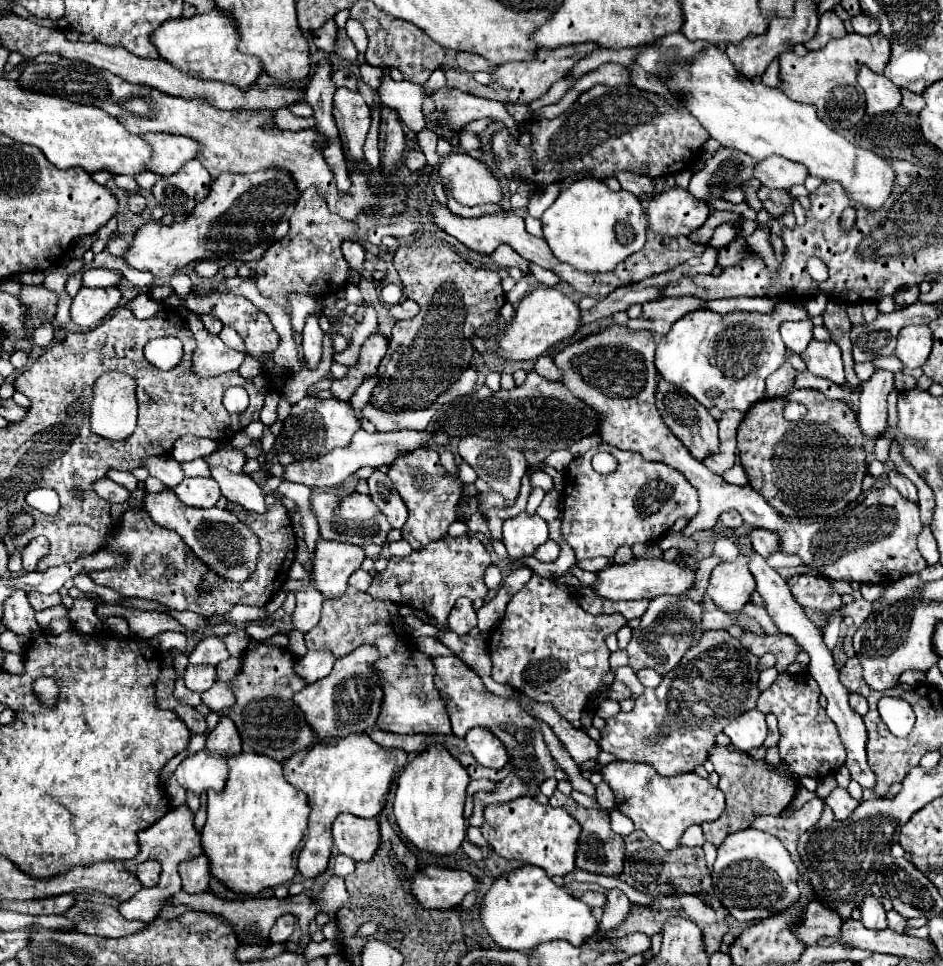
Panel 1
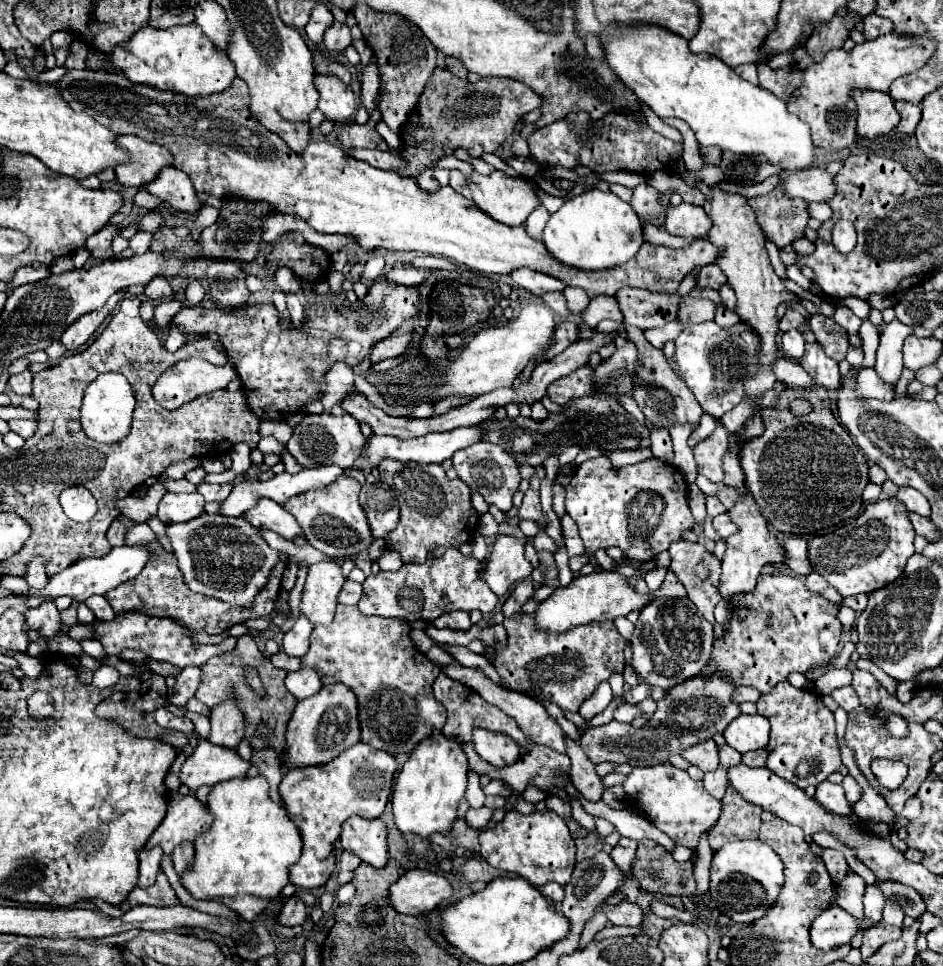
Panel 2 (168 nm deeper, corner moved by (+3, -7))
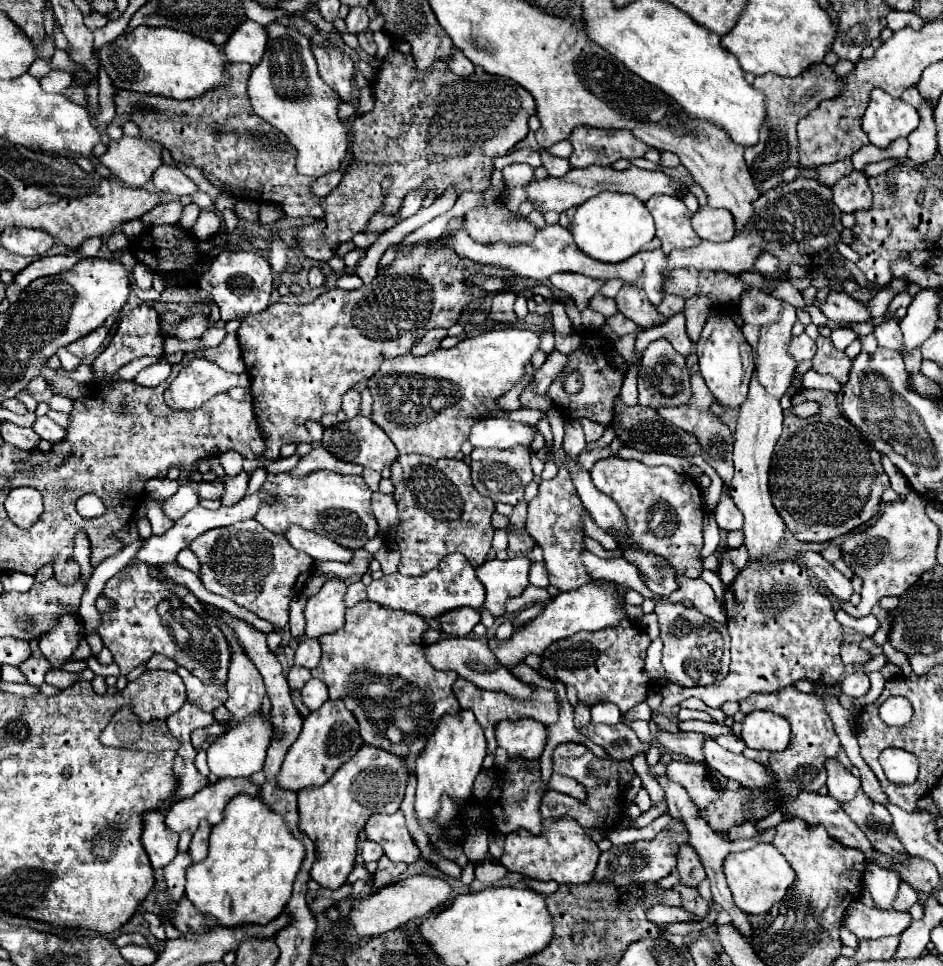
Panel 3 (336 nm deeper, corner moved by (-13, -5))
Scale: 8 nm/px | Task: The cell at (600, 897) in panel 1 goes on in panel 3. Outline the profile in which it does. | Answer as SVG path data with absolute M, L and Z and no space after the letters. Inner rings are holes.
M656 906L648 910L648 918L654 920L654 924L668 924L668 922L694 922L698 916L692 912L686 912L684 908L672 908L672 906Z

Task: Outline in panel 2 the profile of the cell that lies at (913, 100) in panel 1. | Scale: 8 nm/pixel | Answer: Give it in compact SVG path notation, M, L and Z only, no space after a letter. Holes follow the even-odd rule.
M896 102L896 110L900 114L900 124L898 124L898 130L902 134L912 134L922 118L922 108L920 106L914 106L910 102Z

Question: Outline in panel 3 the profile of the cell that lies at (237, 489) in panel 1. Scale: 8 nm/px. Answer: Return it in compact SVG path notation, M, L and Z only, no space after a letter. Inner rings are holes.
M292 528L288 532L286 540L300 552L306 552L314 560L338 560L338 562L350 562L352 552L348 548L342 548L340 544L328 540L326 536L320 536L316 532L308 532L304 528Z

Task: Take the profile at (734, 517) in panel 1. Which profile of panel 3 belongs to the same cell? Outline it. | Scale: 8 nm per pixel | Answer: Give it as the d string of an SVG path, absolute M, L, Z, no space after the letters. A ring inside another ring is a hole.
M722 492L720 502L718 502L716 510L714 510L714 516L716 516L716 522L718 522L720 530L730 532L730 530L740 530L742 528L740 510L736 508L736 504L732 502L732 498L726 492Z

